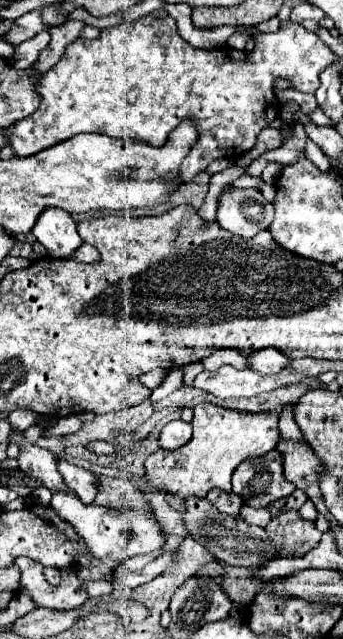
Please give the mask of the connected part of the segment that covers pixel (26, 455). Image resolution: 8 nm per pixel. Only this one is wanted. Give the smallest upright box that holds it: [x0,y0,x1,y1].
[19,445,75,495]

